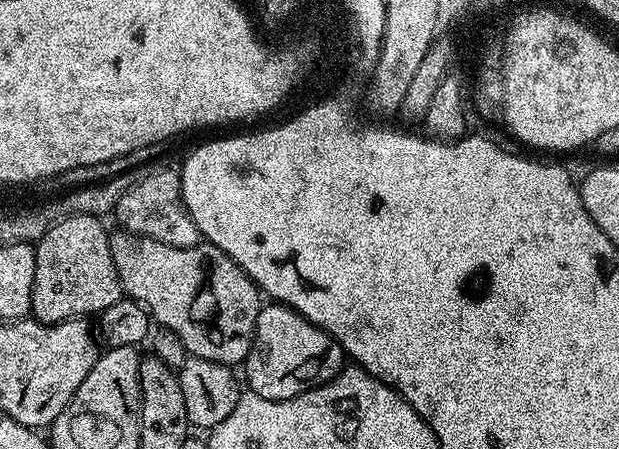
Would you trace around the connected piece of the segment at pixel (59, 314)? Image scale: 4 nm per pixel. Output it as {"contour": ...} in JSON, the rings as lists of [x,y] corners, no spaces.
{"contour":[[[72,215],[66,220],[52,224],[45,235],[35,243],[36,263],[34,264],[34,288],[32,289],[32,309],[30,311],[31,317],[35,321],[55,324],[64,322],[67,318],[84,318],[89,316],[88,314],[98,316],[103,310],[110,308],[110,304],[114,304],[122,297],[120,281],[118,280],[118,268],[114,268],[114,256],[110,254],[110,240],[108,239],[110,230],[109,227],[104,227],[102,223],[104,222],[94,215]]]}

